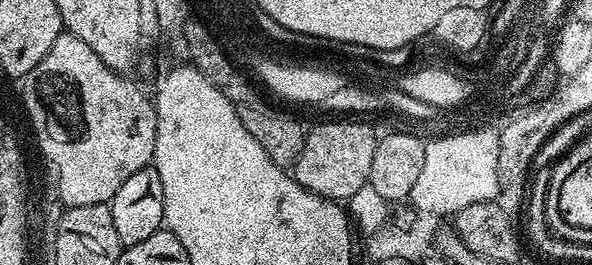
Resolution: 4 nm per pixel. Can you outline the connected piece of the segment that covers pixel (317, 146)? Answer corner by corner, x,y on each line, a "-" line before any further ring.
362,119
346,120
350,121
326,121
323,125
316,126
314,130
311,128
306,134
304,147
292,167
294,180
308,191
339,203
349,202
350,197
356,195
356,191
360,191
360,187
368,184
372,171
372,155
376,155
379,138
379,134
374,133
373,127
365,125

